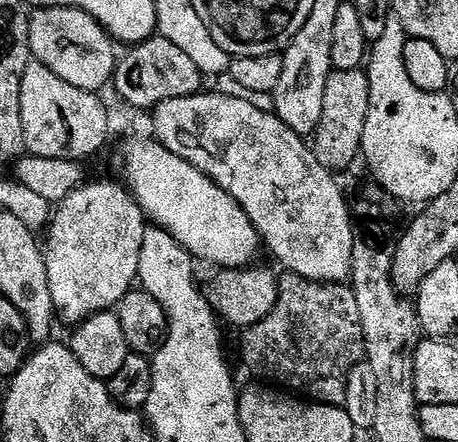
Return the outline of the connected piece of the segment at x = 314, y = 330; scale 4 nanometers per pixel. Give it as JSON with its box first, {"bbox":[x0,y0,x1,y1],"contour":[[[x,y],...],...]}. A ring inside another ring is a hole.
{"bbox":[241,272,365,407],"contour":[[[290,272],[284,273],[282,277],[279,278],[279,295],[277,296],[277,304],[273,304],[273,312],[269,312],[269,316],[265,316],[265,320],[261,320],[257,324],[253,324],[242,331],[241,338],[243,338],[243,362],[259,377],[256,379],[266,380],[268,383],[274,384],[284,391],[294,392],[304,399],[320,403],[324,406],[343,407],[345,404],[345,384],[349,380],[349,372],[353,372],[355,365],[357,365],[358,362],[364,361],[365,358],[361,312],[357,312],[357,296],[350,285],[310,282]]]}

